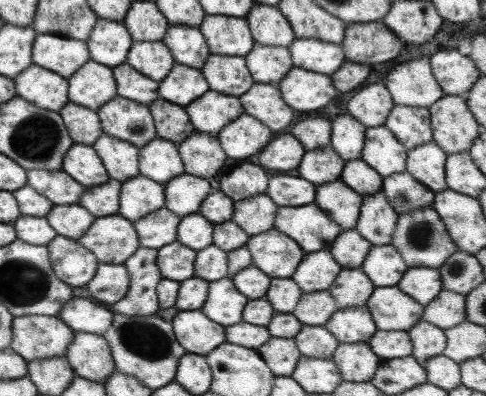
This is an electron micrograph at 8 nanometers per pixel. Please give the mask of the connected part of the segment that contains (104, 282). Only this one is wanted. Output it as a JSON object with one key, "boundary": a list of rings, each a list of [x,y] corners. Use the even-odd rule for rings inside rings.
{"boundary":[[[98,263],[93,278],[86,285],[94,302],[110,306],[125,297],[129,279],[122,264]]]}

